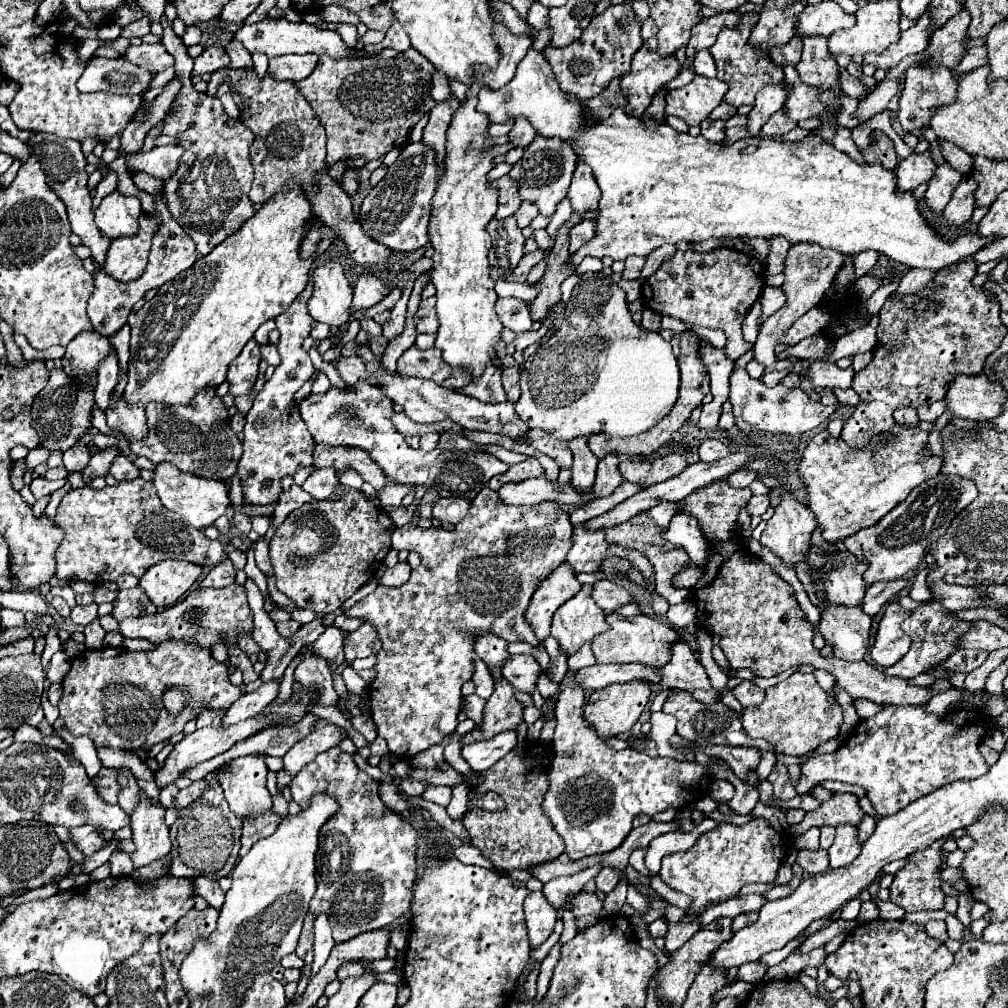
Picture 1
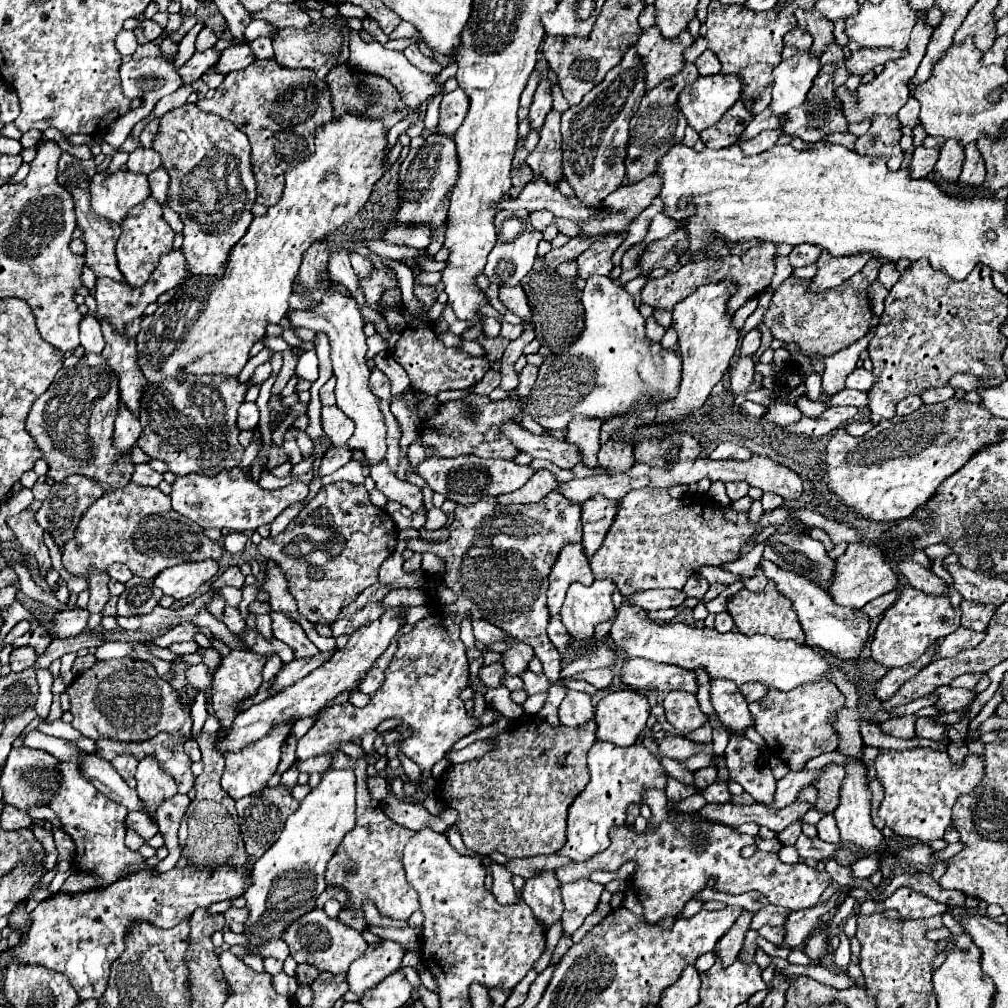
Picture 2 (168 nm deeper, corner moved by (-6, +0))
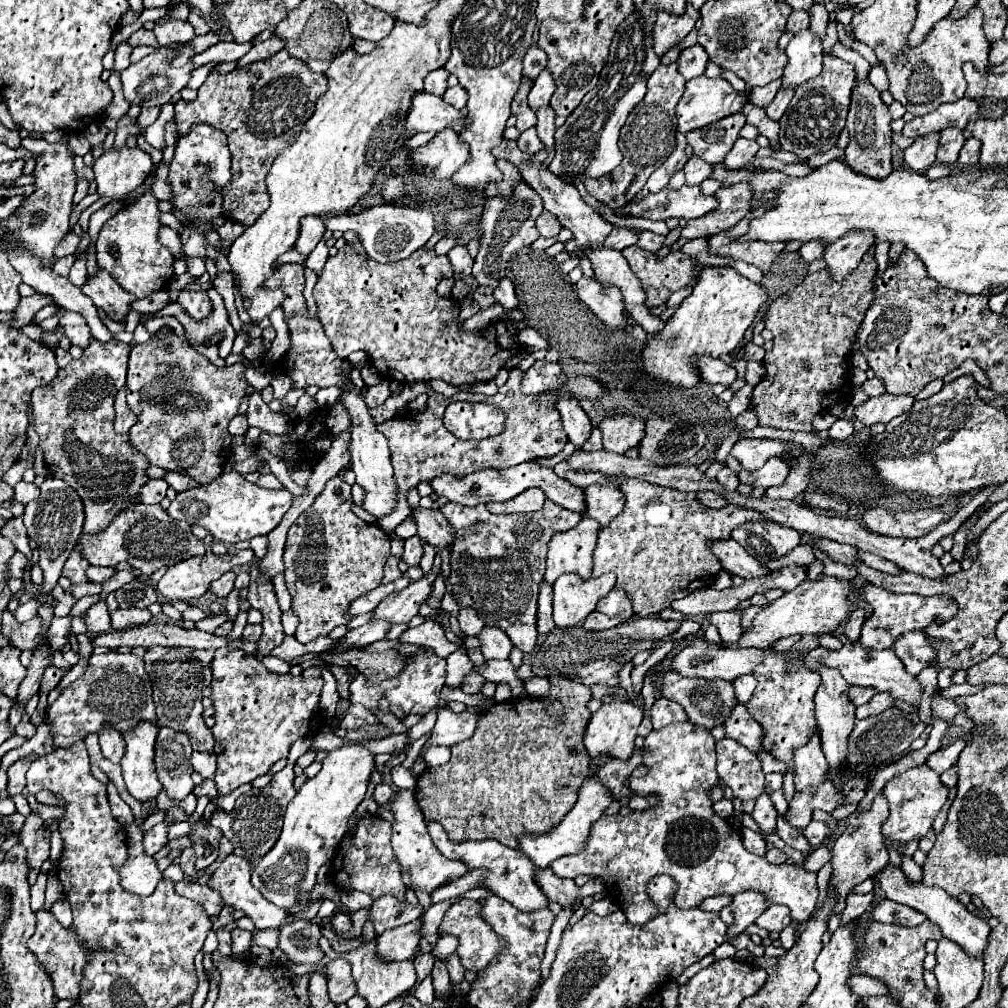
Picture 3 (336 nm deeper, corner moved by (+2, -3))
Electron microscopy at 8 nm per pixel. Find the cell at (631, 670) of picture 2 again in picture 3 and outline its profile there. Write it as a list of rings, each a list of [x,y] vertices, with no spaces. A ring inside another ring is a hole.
[[[666,671],[660,675],[658,689],[660,689],[662,697],[680,703],[684,707],[684,711],[688,713],[690,721],[704,729],[722,725],[724,715],[728,715],[728,711],[732,711],[732,707],[736,705],[732,683],[724,683],[722,679],[688,679],[682,675],[674,675],[672,671]]]

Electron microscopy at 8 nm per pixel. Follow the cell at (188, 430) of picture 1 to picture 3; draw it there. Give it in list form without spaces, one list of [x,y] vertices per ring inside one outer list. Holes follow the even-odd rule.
[[[162,333],[162,339],[134,345],[128,357],[126,381],[126,401],[138,417],[128,433],[132,447],[136,447],[150,465],[180,471],[198,483],[208,483],[208,479],[220,475],[230,459],[232,435],[228,433],[228,423],[238,413],[248,389],[244,369],[242,363],[230,367],[212,365],[174,333]]]

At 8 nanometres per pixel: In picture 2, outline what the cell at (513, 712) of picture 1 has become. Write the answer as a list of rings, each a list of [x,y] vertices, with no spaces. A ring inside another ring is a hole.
[[[500,662],[480,668],[480,680],[482,680],[488,688],[498,688],[498,686],[502,684],[504,674],[506,674],[506,672],[504,672],[504,666],[502,666]]]

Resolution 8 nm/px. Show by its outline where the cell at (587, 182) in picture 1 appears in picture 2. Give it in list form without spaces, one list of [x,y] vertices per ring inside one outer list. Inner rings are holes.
[[[632,44],[632,48],[628,48],[628,52],[622,56],[620,64],[616,68],[612,68],[604,80],[600,84],[596,84],[596,88],[592,88],[580,104],[572,106],[570,110],[566,110],[562,114],[562,148],[564,148],[564,160],[562,160],[562,168],[564,168],[564,180],[572,186],[576,198],[586,204],[598,204],[600,200],[604,200],[604,196],[612,194],[622,178],[626,176],[624,170],[624,156],[626,156],[626,144],[628,144],[628,124],[630,118],[634,116],[642,96],[646,94],[644,90],[644,60],[640,60],[640,56],[636,56],[636,48]],[[612,152],[620,152],[620,156],[616,156],[616,160],[612,160]],[[608,160],[612,160],[614,164],[608,166]]]

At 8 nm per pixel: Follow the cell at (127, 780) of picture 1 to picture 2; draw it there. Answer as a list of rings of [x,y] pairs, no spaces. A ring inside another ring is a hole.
[[[120,754],[120,756],[116,756],[110,764],[116,768],[116,772],[120,772],[120,776],[122,776],[124,780],[130,780],[130,778],[134,778],[138,760],[132,758],[132,754]]]

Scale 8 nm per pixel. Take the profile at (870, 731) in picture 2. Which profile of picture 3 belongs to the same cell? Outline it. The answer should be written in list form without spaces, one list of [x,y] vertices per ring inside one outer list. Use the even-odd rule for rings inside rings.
[[[956,741],[956,743],[952,743],[950,747],[946,747],[946,749],[938,749],[938,751],[934,751],[928,759],[926,759],[926,765],[934,771],[934,773],[942,773],[942,771],[946,771],[948,767],[952,767],[956,761],[958,761],[958,755],[962,753],[962,749],[966,747],[966,743],[964,741]]]

